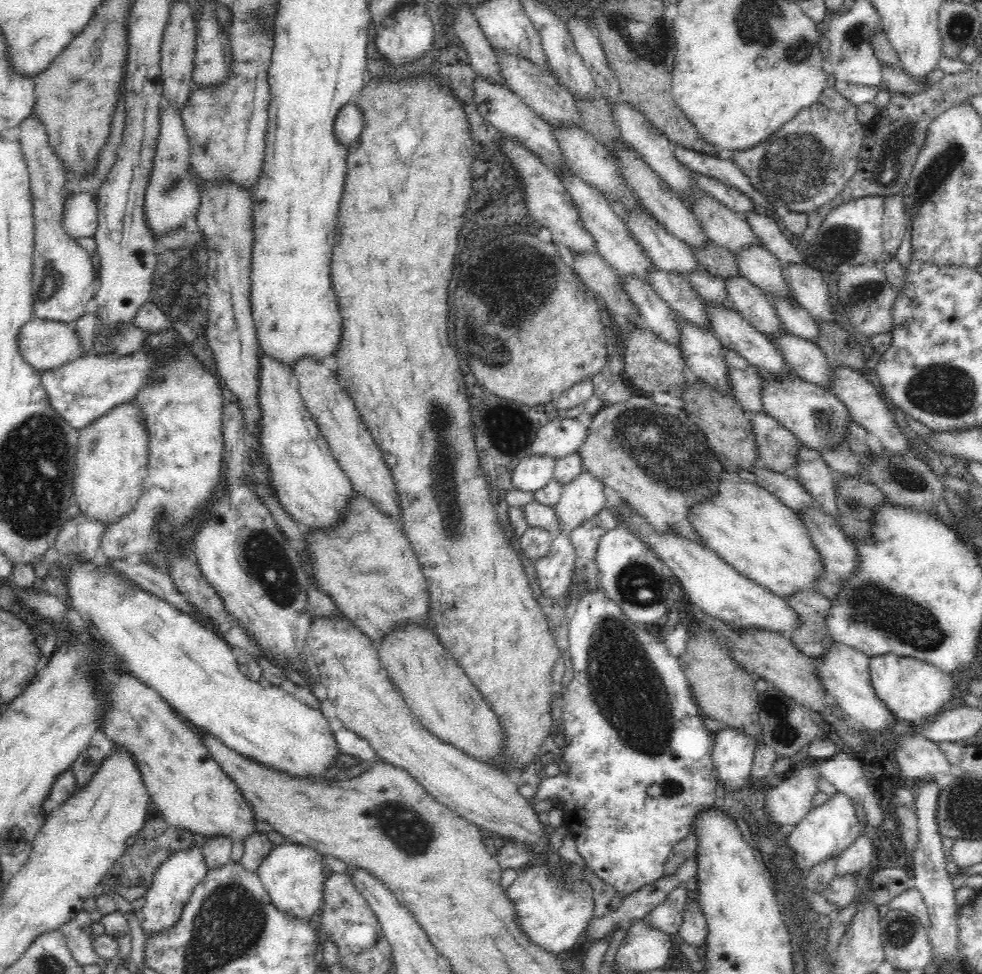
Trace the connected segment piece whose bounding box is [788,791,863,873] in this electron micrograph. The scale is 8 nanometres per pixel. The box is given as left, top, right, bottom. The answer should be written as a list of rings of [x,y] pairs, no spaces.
[[[836,791],[833,796],[824,802],[822,806],[812,808],[810,812],[794,826],[788,837],[788,846],[792,848],[794,856],[794,872],[808,872],[809,869],[826,860],[826,858],[835,858],[843,850],[846,850],[854,839],[860,835],[860,823],[856,802],[846,797],[846,794]]]

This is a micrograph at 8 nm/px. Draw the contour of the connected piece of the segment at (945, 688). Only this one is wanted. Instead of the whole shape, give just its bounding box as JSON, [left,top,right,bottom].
[869,654,957,723]

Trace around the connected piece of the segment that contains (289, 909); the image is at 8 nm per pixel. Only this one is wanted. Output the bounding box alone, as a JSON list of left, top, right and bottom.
[255,839,325,921]

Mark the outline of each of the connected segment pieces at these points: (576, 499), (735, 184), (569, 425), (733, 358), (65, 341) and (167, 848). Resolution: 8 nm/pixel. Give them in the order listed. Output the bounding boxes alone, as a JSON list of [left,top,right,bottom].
[[553,470,610,536],[674,143,773,215],[527,416,587,458],[723,348,764,417],[19,320,89,371],[101,802,196,892]]

